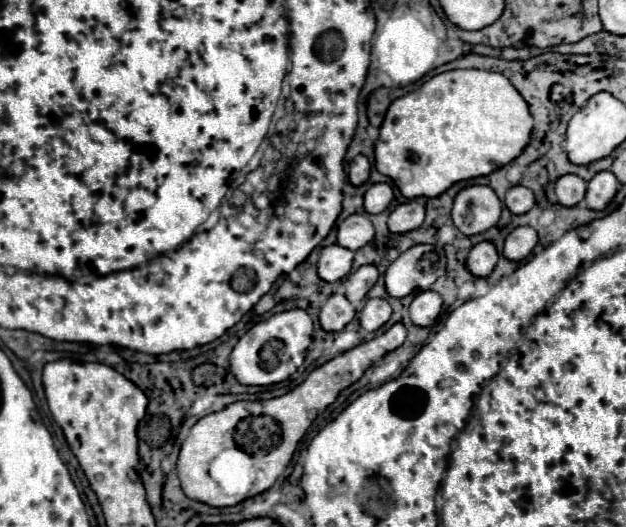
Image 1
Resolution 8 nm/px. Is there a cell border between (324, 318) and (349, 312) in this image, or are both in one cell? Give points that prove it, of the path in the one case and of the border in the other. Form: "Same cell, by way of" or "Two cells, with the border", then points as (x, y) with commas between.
Same cell, by way of (345, 318)

